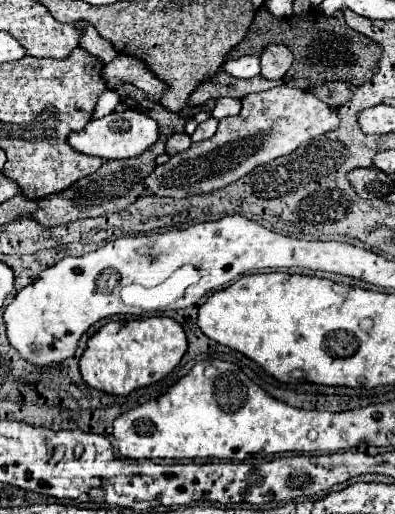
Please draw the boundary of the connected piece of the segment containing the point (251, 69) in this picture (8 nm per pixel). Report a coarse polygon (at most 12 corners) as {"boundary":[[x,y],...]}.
{"boundary":[[254,56],[228,60],[222,68],[236,78],[260,74],[260,60]]}

